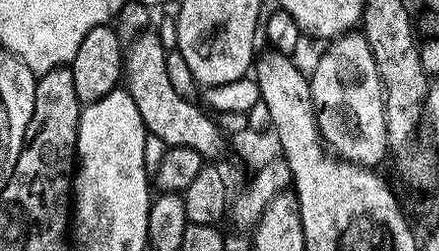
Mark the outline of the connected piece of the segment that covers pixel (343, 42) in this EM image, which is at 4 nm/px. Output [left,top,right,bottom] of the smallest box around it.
[309,32,389,167]

